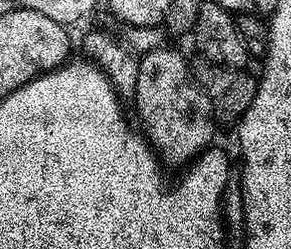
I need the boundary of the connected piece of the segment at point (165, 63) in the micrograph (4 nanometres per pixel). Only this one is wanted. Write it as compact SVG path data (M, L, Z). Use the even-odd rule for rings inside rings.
M166 44L140 55L135 103L137 118L141 121L140 129L149 139L153 153L159 156L162 163L170 162L181 168L204 150L210 149L215 115L207 92L203 92L203 88L193 79L190 59L185 59L171 46Z

